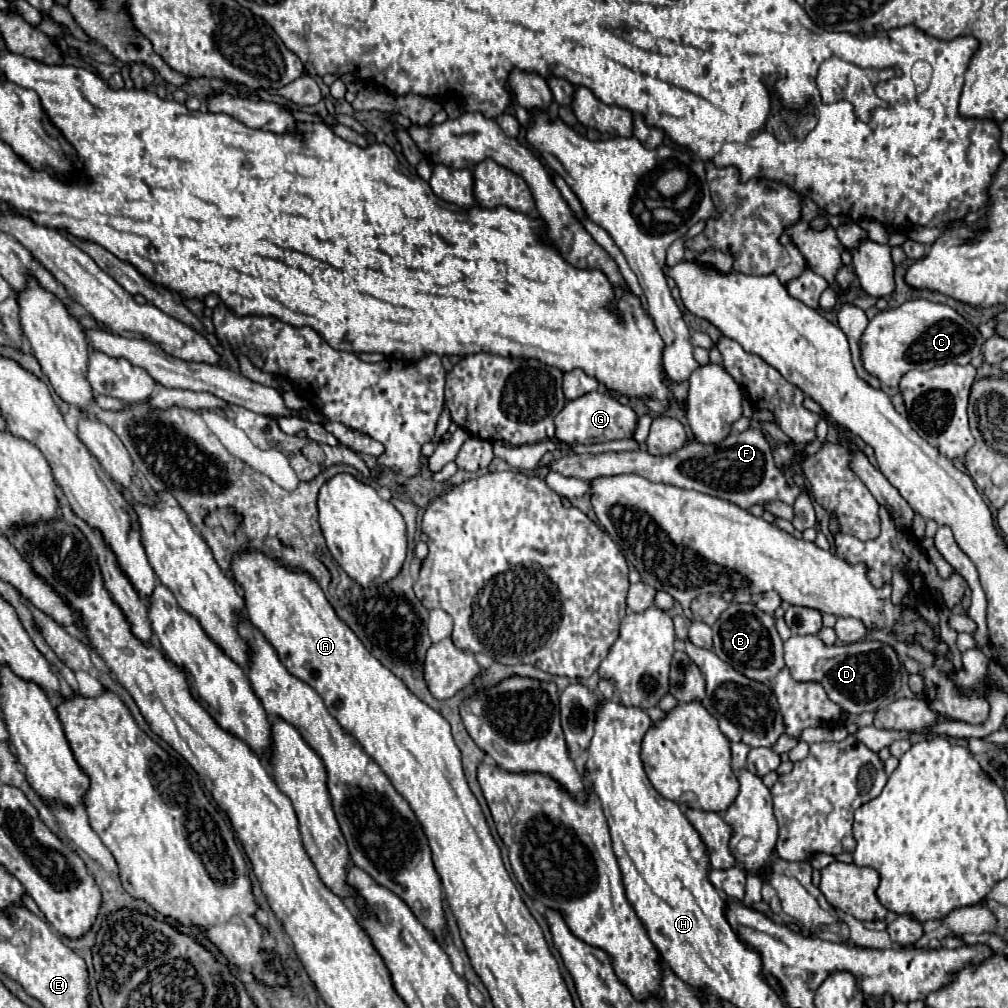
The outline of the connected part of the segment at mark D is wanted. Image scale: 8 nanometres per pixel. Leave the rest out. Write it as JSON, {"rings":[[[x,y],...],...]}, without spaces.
{"rings":[[[792,635],[784,641],[784,661],[796,681],[820,683],[836,705],[848,713],[876,711],[892,703],[902,687],[904,665],[892,645],[876,639],[862,639],[850,645],[826,645],[816,635]]]}

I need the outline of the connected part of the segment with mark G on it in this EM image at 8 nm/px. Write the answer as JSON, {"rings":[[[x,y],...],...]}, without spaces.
{"rings":[[[592,391],[578,399],[572,399],[564,405],[560,415],[556,417],[556,437],[564,443],[602,443],[614,439],[634,437],[638,427],[638,415],[630,405],[622,405],[618,399],[608,395],[606,391]]]}

